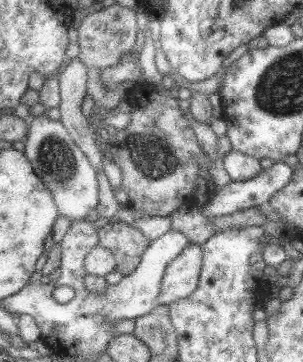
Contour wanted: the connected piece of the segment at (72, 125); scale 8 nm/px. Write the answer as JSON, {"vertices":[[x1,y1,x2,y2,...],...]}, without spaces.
{"vertices":[[70,59,58,73,59,76,59,122,67,131,72,141,96,169,102,171,102,155,96,146,90,124,82,115,81,104,87,94,87,69,77,59]]}

